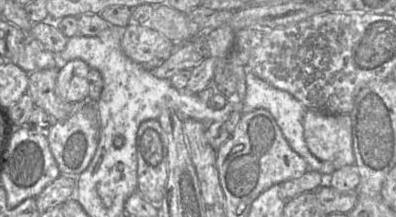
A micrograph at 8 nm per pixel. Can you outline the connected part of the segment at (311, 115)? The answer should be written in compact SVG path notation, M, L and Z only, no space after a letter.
M307 109L303 129L306 145L316 158L331 163L335 169L355 164L349 114L334 115Z

